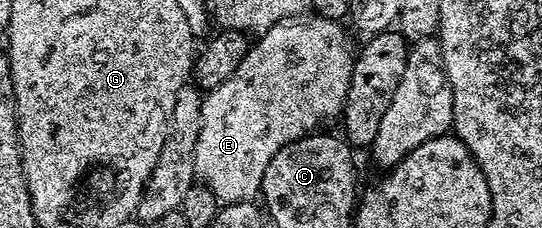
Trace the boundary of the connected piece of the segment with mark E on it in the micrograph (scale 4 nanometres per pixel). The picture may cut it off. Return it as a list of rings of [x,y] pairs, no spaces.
[[[288,16],[283,20],[272,22],[271,25],[259,35],[261,38],[258,39],[257,42],[253,41],[248,49],[240,55],[240,61],[237,62],[236,66],[213,85],[216,87],[214,87],[209,94],[205,93],[203,95],[198,113],[198,125],[194,130],[196,143],[192,146],[192,166],[196,169],[195,177],[203,182],[205,186],[208,186],[217,199],[224,198],[220,200],[223,200],[225,203],[243,199],[245,195],[247,195],[244,193],[246,193],[251,186],[253,189],[254,170],[252,174],[252,165],[256,162],[256,153],[259,152],[260,145],[262,145],[271,134],[276,134],[279,130],[292,129],[296,129],[296,132],[308,132],[313,128],[319,127],[316,125],[319,124],[320,118],[326,117],[327,114],[339,115],[341,113],[344,105],[344,96],[348,91],[348,72],[350,69],[350,50],[348,54],[348,46],[344,43],[344,30],[340,27],[341,23],[339,21],[330,18],[323,18],[321,16],[311,16],[312,18],[300,17],[304,16]]]

